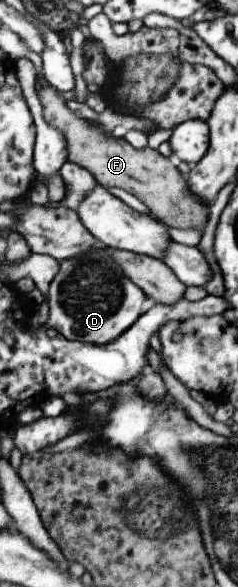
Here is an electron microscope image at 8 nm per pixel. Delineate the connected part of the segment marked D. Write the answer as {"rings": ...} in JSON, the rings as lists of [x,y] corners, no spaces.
{"rings":[[[102,247],[89,252],[88,255],[79,255],[60,261],[59,270],[49,283],[45,298],[48,306],[45,327],[57,331],[65,340],[96,344],[97,346],[113,342],[140,317],[146,307],[143,303],[146,296],[129,278],[125,278],[123,270],[113,262],[113,258]]]}

